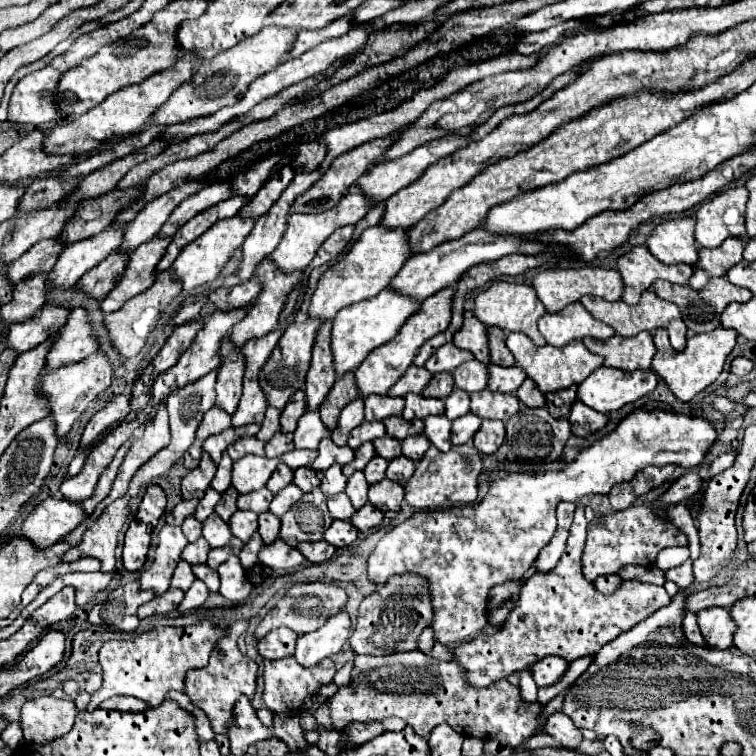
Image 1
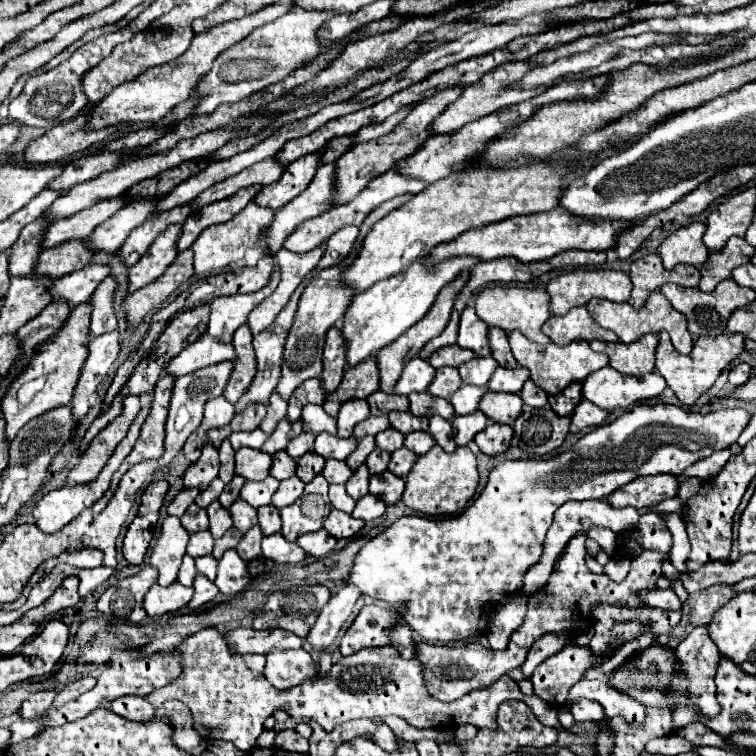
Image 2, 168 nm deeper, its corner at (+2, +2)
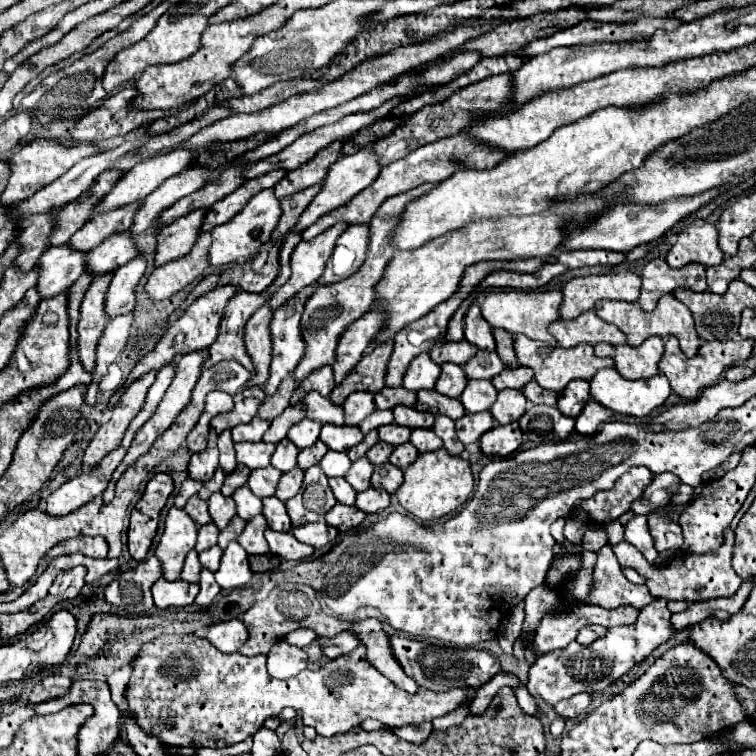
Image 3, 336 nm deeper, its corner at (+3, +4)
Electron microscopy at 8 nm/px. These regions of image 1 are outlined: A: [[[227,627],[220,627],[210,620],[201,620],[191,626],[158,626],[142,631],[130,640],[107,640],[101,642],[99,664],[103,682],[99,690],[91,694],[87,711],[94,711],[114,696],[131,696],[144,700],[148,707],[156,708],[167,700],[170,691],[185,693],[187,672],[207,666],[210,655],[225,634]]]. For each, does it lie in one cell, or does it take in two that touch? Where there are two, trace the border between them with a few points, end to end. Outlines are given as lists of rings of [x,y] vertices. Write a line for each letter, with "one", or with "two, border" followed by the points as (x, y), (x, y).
A: one

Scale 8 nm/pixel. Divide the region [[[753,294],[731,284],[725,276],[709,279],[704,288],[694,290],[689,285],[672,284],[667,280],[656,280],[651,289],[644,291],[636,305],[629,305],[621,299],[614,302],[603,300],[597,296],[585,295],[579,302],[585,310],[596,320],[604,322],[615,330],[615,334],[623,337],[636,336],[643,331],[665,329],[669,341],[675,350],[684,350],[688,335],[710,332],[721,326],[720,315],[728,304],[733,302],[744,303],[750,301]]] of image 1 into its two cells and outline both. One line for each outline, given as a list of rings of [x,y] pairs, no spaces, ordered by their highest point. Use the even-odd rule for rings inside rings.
[[[725,276],[709,279],[704,288],[700,290],[694,290],[694,288],[689,285],[672,284],[662,279],[654,281],[651,289],[656,295],[662,298],[662,300],[674,303],[674,305],[679,308],[682,320],[684,324],[686,324],[688,335],[710,332],[714,330],[714,328],[718,328],[718,326],[721,326],[720,315],[728,304],[733,302],[748,302],[753,296],[746,288],[731,284]]]
[[[652,289],[644,291],[641,295],[640,301],[636,305],[629,305],[621,299],[614,302],[603,300],[597,296],[585,295],[579,300],[580,304],[584,306],[585,310],[596,320],[604,322],[615,330],[615,334],[623,337],[636,336],[643,331],[655,331],[658,328],[665,329],[669,335],[669,341],[675,350],[684,350],[687,342],[687,327],[682,320],[679,308],[674,303],[662,300],[656,295]]]

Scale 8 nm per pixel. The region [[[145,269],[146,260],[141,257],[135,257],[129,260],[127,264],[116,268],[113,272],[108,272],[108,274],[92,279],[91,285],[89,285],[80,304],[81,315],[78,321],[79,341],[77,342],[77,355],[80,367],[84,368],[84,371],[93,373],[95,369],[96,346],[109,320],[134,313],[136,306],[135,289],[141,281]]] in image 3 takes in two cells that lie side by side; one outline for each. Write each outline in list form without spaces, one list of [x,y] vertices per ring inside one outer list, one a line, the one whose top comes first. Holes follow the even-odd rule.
[[[135,257],[116,268],[105,296],[105,315],[108,318],[132,315],[136,306],[135,289],[146,269],[146,260]]]
[[[108,272],[108,274],[92,279],[91,285],[89,285],[80,304],[81,315],[78,321],[77,355],[80,367],[89,373],[93,373],[95,369],[96,346],[110,320],[105,315],[104,304],[112,273]]]

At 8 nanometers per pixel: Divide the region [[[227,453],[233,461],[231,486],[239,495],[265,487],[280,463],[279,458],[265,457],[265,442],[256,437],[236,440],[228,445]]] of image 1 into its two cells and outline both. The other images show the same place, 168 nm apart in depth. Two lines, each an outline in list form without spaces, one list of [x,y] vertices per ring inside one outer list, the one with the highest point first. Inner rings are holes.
[[[256,437],[240,438],[228,445],[227,453],[232,461],[249,455],[265,457],[265,442]]]
[[[253,455],[233,461],[231,486],[238,491],[239,495],[260,490],[265,487],[279,463],[279,458]]]

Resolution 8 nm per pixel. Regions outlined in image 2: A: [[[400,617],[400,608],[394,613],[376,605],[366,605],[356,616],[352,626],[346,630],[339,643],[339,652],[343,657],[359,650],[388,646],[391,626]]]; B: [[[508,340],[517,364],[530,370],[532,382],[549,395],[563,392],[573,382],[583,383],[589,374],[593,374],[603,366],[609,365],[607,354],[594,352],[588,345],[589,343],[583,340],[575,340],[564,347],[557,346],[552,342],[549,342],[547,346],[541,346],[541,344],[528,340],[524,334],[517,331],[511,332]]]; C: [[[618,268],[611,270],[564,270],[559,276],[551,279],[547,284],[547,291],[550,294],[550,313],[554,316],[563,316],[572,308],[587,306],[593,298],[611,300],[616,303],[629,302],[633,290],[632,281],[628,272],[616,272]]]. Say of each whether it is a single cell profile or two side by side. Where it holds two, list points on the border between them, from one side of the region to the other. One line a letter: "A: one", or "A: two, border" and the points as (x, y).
A: one
B: one
C: one

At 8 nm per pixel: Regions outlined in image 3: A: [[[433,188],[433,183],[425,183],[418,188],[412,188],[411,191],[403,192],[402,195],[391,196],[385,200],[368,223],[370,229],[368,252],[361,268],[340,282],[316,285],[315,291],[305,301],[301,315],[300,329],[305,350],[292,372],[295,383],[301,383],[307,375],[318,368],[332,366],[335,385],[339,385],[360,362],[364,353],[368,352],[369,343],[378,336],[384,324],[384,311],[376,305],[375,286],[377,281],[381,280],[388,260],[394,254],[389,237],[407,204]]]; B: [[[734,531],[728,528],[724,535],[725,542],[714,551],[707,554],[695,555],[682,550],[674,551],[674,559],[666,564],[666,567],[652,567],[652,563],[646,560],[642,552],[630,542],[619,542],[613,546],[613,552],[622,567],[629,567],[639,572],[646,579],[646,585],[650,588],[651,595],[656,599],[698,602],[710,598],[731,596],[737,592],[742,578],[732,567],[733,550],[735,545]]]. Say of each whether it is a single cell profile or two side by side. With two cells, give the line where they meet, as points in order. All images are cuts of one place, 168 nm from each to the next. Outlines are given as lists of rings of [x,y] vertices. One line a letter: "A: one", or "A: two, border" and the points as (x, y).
A: two, border (376, 308), (367, 310), (343, 329), (336, 341), (332, 365)
B: one

